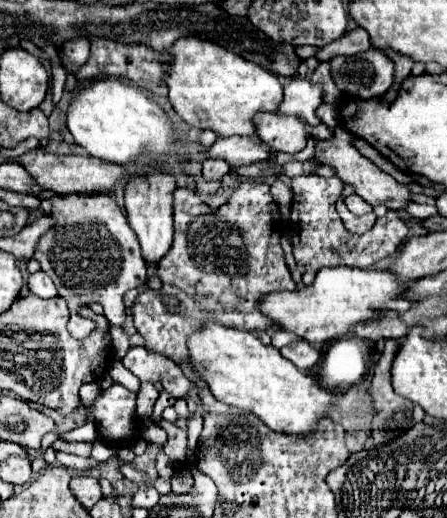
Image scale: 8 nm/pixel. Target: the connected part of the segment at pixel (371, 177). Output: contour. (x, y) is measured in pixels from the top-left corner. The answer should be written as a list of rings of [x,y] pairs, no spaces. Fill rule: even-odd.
[[[341,126],[337,128],[337,132],[335,132],[335,136],[331,140],[315,140],[313,160],[317,164],[331,166],[335,170],[337,178],[343,182],[343,186],[353,186],[355,194],[361,196],[371,206],[385,204],[389,210],[401,210],[401,208],[405,208],[405,204],[409,204],[409,188],[399,184],[393,176],[385,174],[371,160],[361,156],[357,152],[357,148],[351,144],[351,134],[347,130],[341,130]]]

